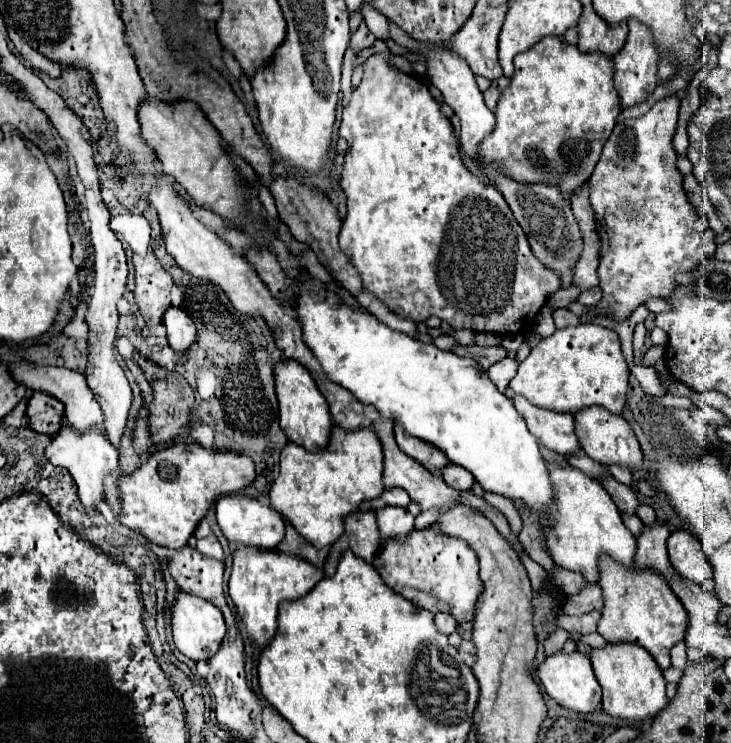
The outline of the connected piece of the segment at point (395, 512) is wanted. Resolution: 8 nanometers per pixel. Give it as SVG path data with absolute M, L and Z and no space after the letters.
M382 508L380 512L376 512L376 516L382 542L390 538L404 538L414 530L414 518L404 508Z

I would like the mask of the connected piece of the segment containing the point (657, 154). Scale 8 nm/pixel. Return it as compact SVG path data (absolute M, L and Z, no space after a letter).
M668 96L656 102L648 114L618 122L602 148L602 156L588 180L588 186L590 204L596 214L596 228L600 236L598 278L604 296L592 308L590 314L580 318L582 322L588 322L596 314L608 310L612 312L610 318L626 320L638 304L650 298L670 300L678 286L676 274L692 272L704 258L714 256L714 232L710 230L708 222L696 212L696 208L688 202L686 192L682 188L682 174L676 168L678 154L672 148L672 136L676 130L678 106L680 100L676 96Z

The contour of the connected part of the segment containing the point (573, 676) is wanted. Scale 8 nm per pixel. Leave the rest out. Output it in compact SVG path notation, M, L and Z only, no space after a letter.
M578 650L574 654L564 654L564 652L558 652L554 656L548 656L540 666L538 666L538 678L542 682L542 688L544 692L556 700L562 708L568 708L568 710L574 710L578 714L592 714L592 712L598 712L602 710L602 692L600 692L600 684L594 676L594 670L592 670L592 664L590 660L580 654Z

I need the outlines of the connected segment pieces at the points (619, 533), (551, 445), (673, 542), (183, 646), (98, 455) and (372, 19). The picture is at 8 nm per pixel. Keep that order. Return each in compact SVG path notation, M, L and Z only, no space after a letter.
M548 464L552 484L556 488L556 512L552 512L552 536L548 536L548 552L556 566L570 572L578 572L586 578L588 584L598 584L600 578L600 558L608 554L614 562L624 568L634 568L636 556L636 538L624 526L622 516L602 488L600 482L588 478L572 466Z
M514 398L516 410L524 416L528 430L538 436L538 440L548 448L562 456L572 456L580 450L580 442L574 434L574 416L558 414L552 410L538 408L530 404L526 398Z
M678 530L668 538L668 556L672 568L686 580L700 584L706 592L712 592L712 568L708 560L704 560L704 550L700 548L700 540L692 540L688 532Z
M180 592L174 606L172 606L172 636L174 636L174 644L176 648L190 660L200 662L200 660L210 660L222 644L226 626L224 626L224 618L222 612L208 600Z
M64 420L62 430L46 448L46 458L54 466L64 466L70 472L78 486L78 498L84 506L84 512L94 518L98 514L100 502L104 502L104 480L112 470L120 470L116 448L112 448L112 444L108 444L108 438L100 436L100 432L92 432L92 436L76 436L76 432L72 432L72 428L68 428L68 422Z
M364 4L364 6L362 6L362 16L364 16L364 20L366 20L368 30L376 36L376 40L390 40L388 20L386 20L378 10L374 10L370 4Z

